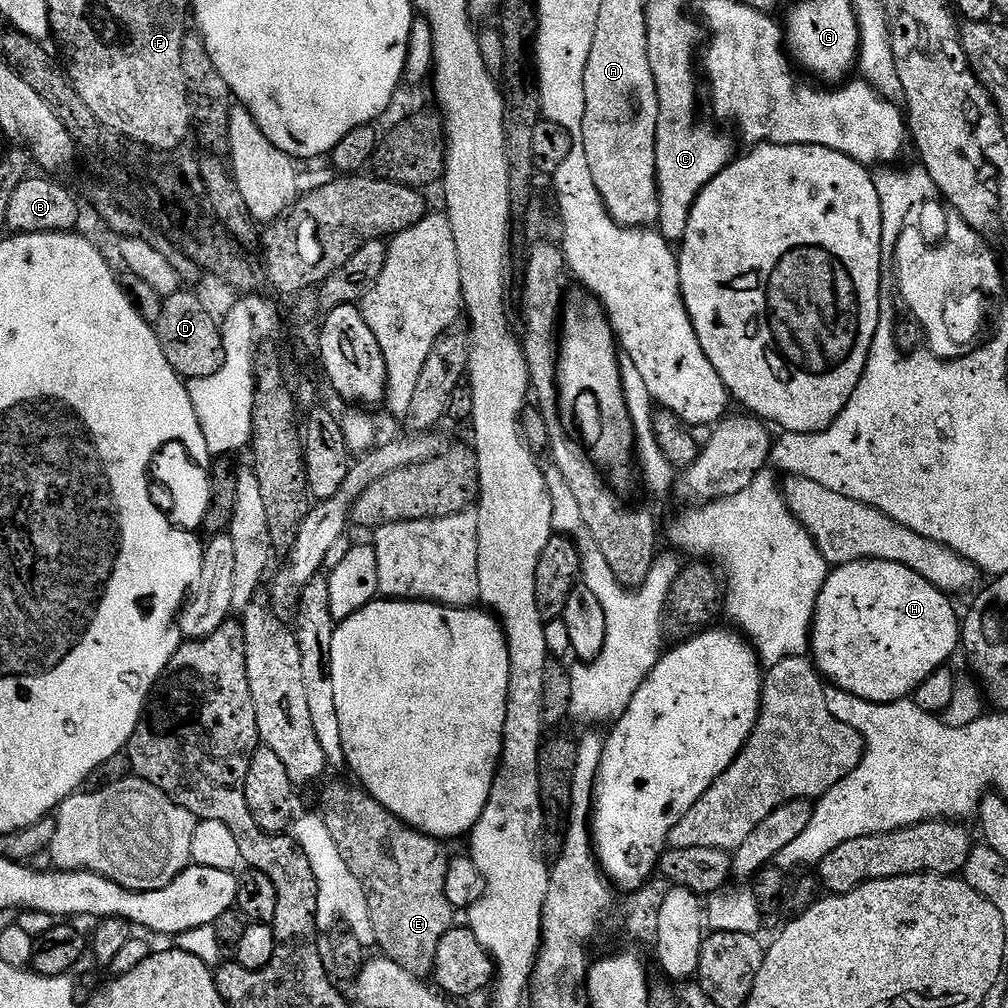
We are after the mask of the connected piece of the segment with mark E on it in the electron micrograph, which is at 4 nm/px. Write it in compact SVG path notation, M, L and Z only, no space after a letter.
M328 784L320 796L319 811L326 822L326 830L334 837L338 854L350 866L350 874L358 878L370 906L370 918L374 926L376 944L388 959L398 962L402 970L411 976L428 978L432 976L434 958L438 954L438 942L454 927L454 909L446 898L446 874L449 853L444 853L445 845L434 836L404 824L390 810L386 810L370 793L352 784Z

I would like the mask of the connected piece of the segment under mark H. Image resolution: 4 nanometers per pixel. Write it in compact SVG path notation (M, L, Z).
M850 561L829 571L812 619L810 656L829 685L875 704L906 700L961 647L962 620L949 597L905 564Z

